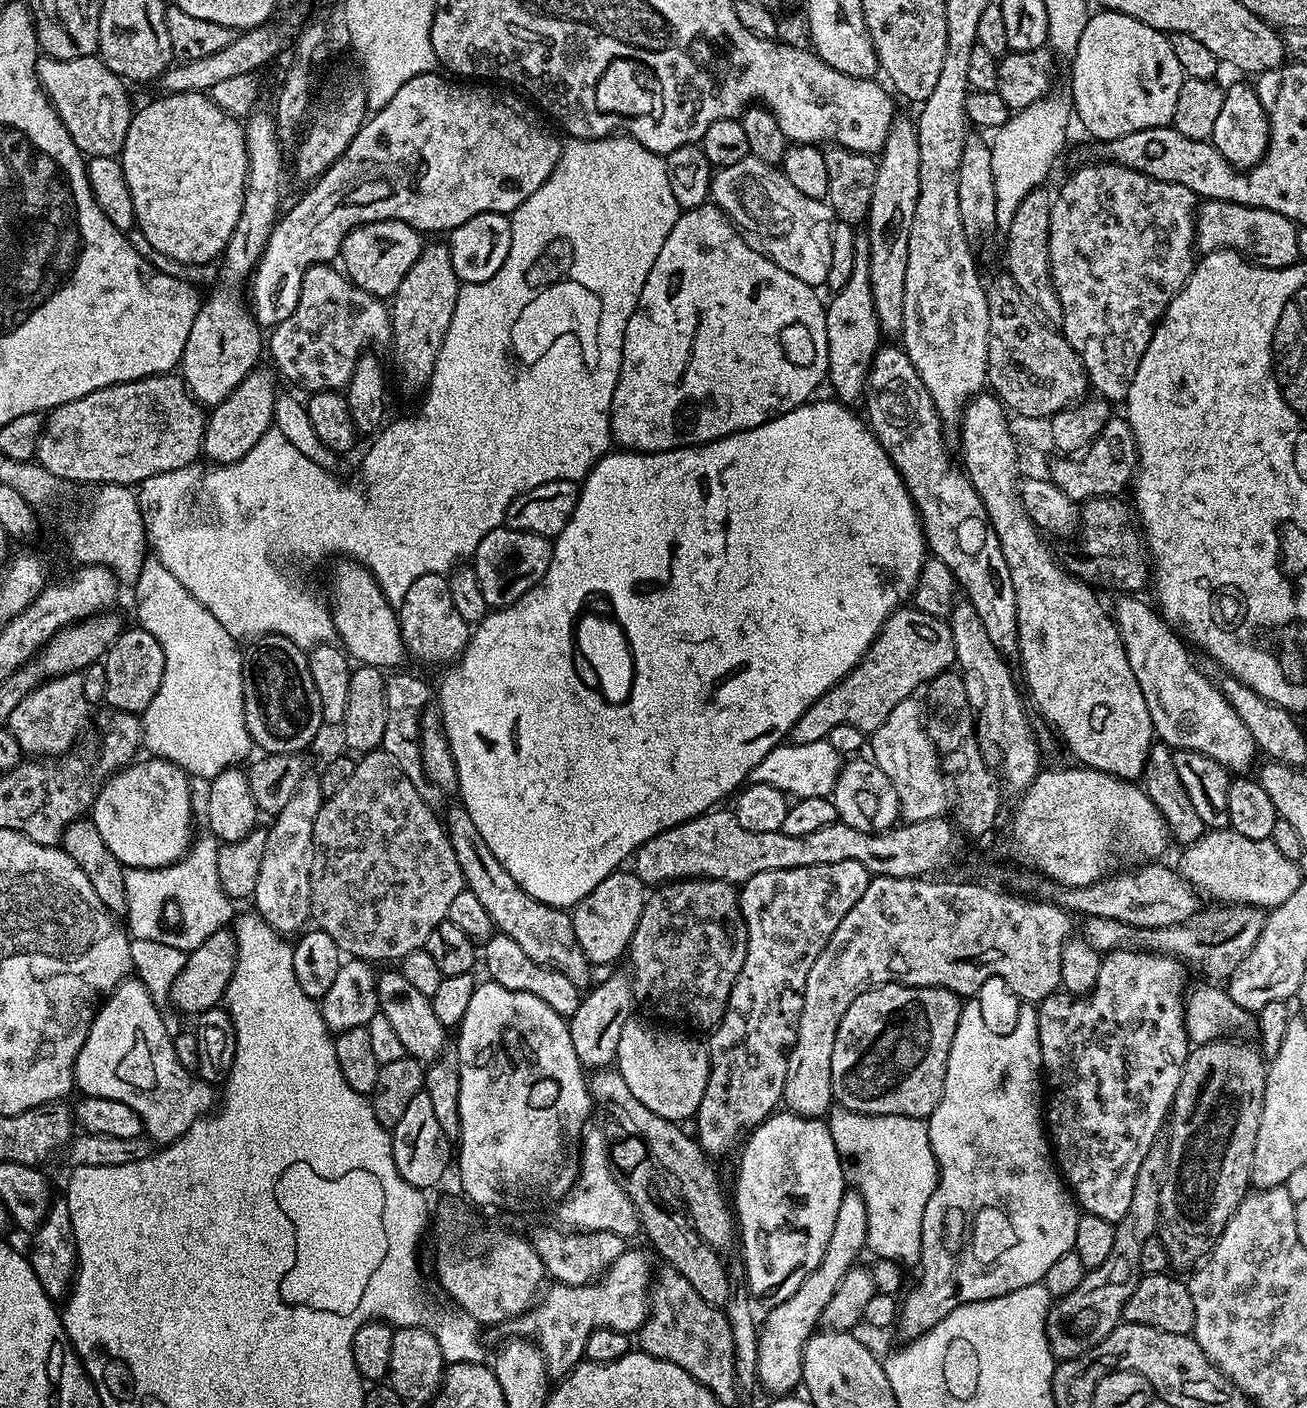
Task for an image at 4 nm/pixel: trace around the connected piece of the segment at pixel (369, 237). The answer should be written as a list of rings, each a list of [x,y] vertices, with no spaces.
[[[379,220],[350,230],[340,247],[339,259],[344,260],[343,271],[352,283],[375,296],[391,298],[396,295],[398,286],[402,286],[402,278],[406,278],[410,266],[418,262],[418,254],[424,245],[421,233],[406,222]]]

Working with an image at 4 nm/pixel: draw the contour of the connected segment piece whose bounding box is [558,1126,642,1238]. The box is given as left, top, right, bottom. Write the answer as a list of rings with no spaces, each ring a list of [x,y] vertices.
[[[585,1127],[580,1137],[580,1173],[574,1186],[563,1200],[559,1201],[561,1225],[582,1232],[613,1232],[625,1238],[631,1238],[641,1231],[640,1213],[628,1196],[628,1190],[618,1179],[610,1159],[609,1141],[604,1141],[604,1132],[600,1128]]]

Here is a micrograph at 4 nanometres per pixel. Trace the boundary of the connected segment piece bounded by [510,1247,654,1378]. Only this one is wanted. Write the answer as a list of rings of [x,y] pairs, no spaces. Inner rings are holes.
[[[629,1247],[618,1259],[613,1260],[608,1265],[608,1269],[591,1284],[572,1286],[553,1283],[552,1289],[549,1287],[527,1312],[511,1321],[510,1328],[516,1331],[513,1333],[517,1337],[534,1341],[544,1351],[544,1361],[548,1367],[549,1377],[563,1378],[573,1372],[576,1365],[584,1360],[586,1338],[590,1338],[590,1334],[594,1334],[594,1330],[613,1328],[629,1334],[639,1333],[640,1327],[644,1325],[644,1320],[650,1311],[650,1285],[653,1280],[654,1267],[652,1268],[651,1262],[648,1261],[647,1254],[640,1248]]]

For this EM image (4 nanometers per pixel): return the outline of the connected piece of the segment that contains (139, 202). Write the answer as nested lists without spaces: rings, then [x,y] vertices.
[[[202,92],[160,94],[157,100],[150,101],[145,108],[137,107],[133,111],[130,130],[126,130],[126,142],[118,159],[126,174],[126,186],[130,186],[130,198],[134,198],[136,228],[146,238],[146,242],[150,242],[150,246],[154,246],[154,250],[158,250],[183,264],[212,264],[215,261],[215,256],[217,259],[230,242],[230,234],[234,234],[234,226],[238,226],[238,216],[242,214],[244,191],[248,181],[248,151],[244,137],[244,124],[237,117],[229,116],[228,113],[223,112],[211,95]]]

